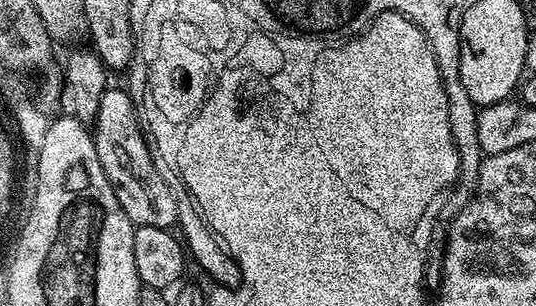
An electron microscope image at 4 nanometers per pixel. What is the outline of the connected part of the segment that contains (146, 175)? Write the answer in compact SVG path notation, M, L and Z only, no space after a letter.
M110 87L99 99L99 115L92 122L91 132L99 163L134 226L150 225L172 230L179 221L179 202L152 161L151 151L137 120L137 106L128 88Z

